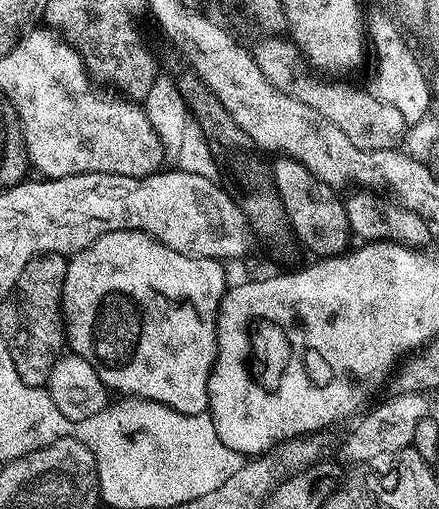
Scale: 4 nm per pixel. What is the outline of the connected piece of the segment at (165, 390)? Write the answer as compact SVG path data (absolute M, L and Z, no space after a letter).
M137 229L111 231L107 235L95 239L95 243L91 243L83 251L72 254L68 258L68 262L67 279L63 283L63 299L61 300L68 348L76 356L87 359L87 363L91 363L91 367L95 367L99 379L110 391L118 389L121 395L140 397L143 401L157 401L160 405L166 405L187 415L199 415L206 412L209 407L209 381L217 359L218 313L227 290L226 266L210 257L190 257L188 253L175 251L158 241L156 237L152 237L149 233L141 233Z

